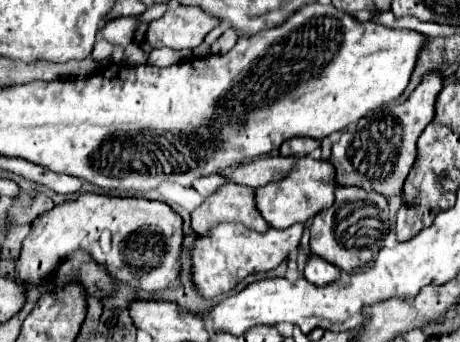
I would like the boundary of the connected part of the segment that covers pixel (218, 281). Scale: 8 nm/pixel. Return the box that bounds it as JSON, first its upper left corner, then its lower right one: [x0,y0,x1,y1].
[192,223,306,299]

